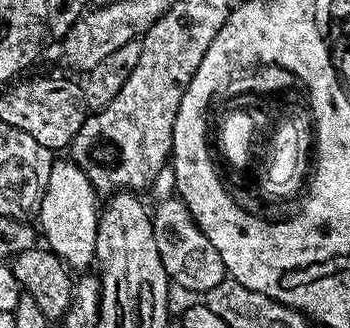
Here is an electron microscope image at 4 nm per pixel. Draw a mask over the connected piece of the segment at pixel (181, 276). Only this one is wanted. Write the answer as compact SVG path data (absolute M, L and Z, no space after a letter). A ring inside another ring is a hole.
M182 198L163 199L156 205L151 215L153 233L157 241L157 253L161 253L161 261L167 270L168 280L187 291L202 293L213 289L225 278L223 262L213 249L209 237L205 237L202 229L195 224L195 218L191 216L191 210Z

